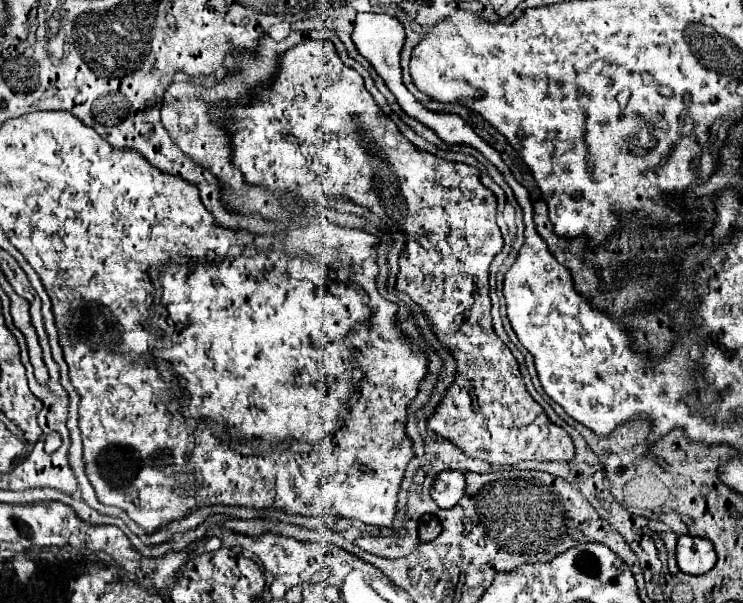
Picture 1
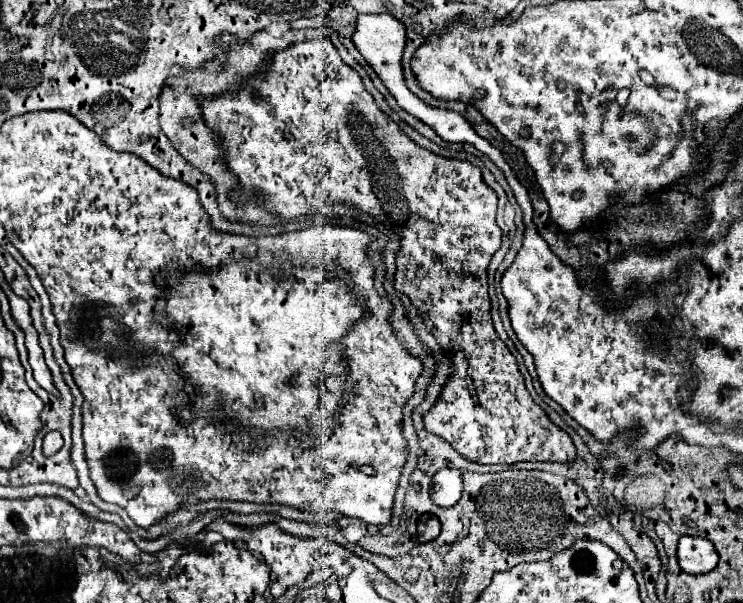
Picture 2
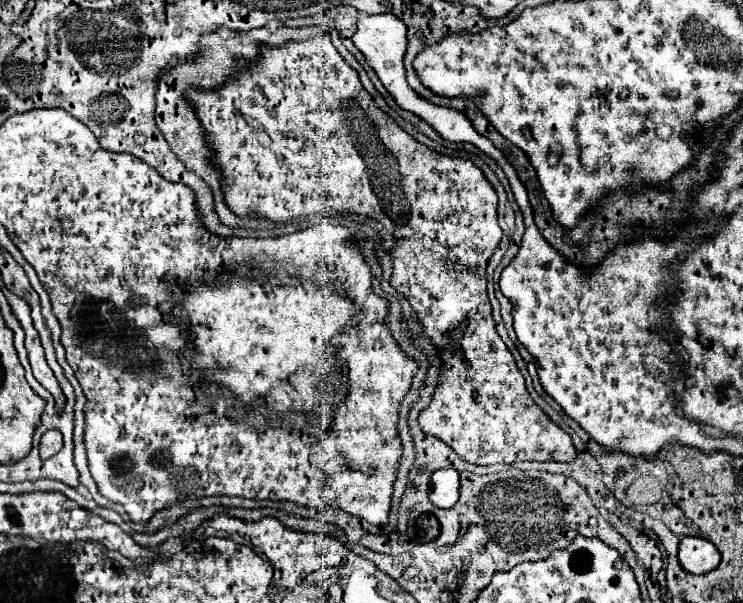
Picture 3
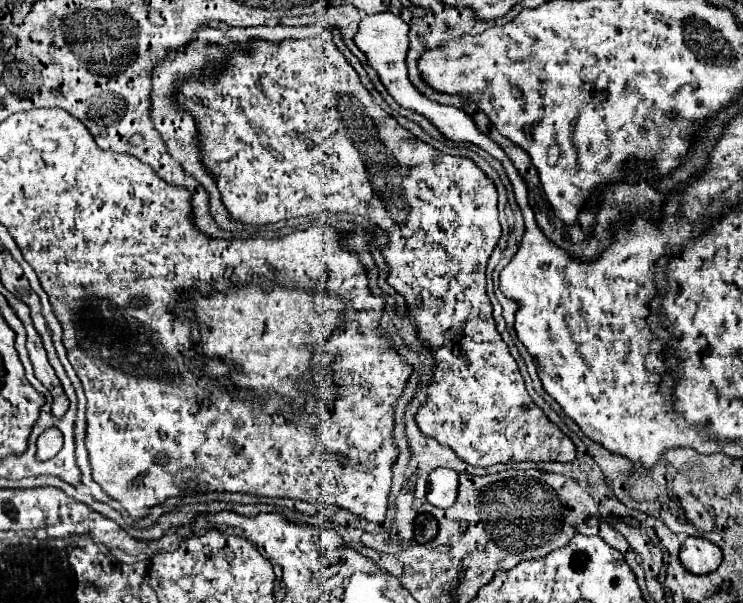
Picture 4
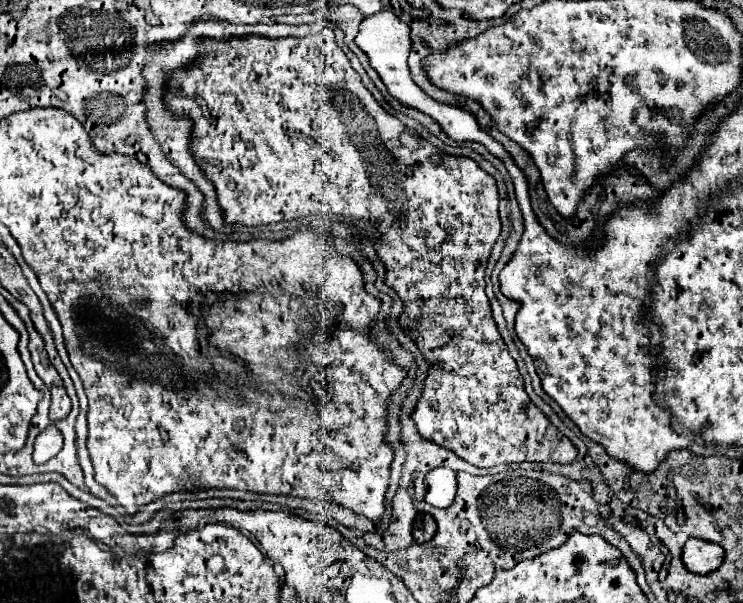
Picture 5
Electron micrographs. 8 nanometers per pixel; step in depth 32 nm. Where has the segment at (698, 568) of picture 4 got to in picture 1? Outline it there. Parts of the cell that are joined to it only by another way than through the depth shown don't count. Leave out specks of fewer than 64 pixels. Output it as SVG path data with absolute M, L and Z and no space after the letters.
M680 536L676 546L678 568L686 574L706 574L716 564L714 546L706 538Z

